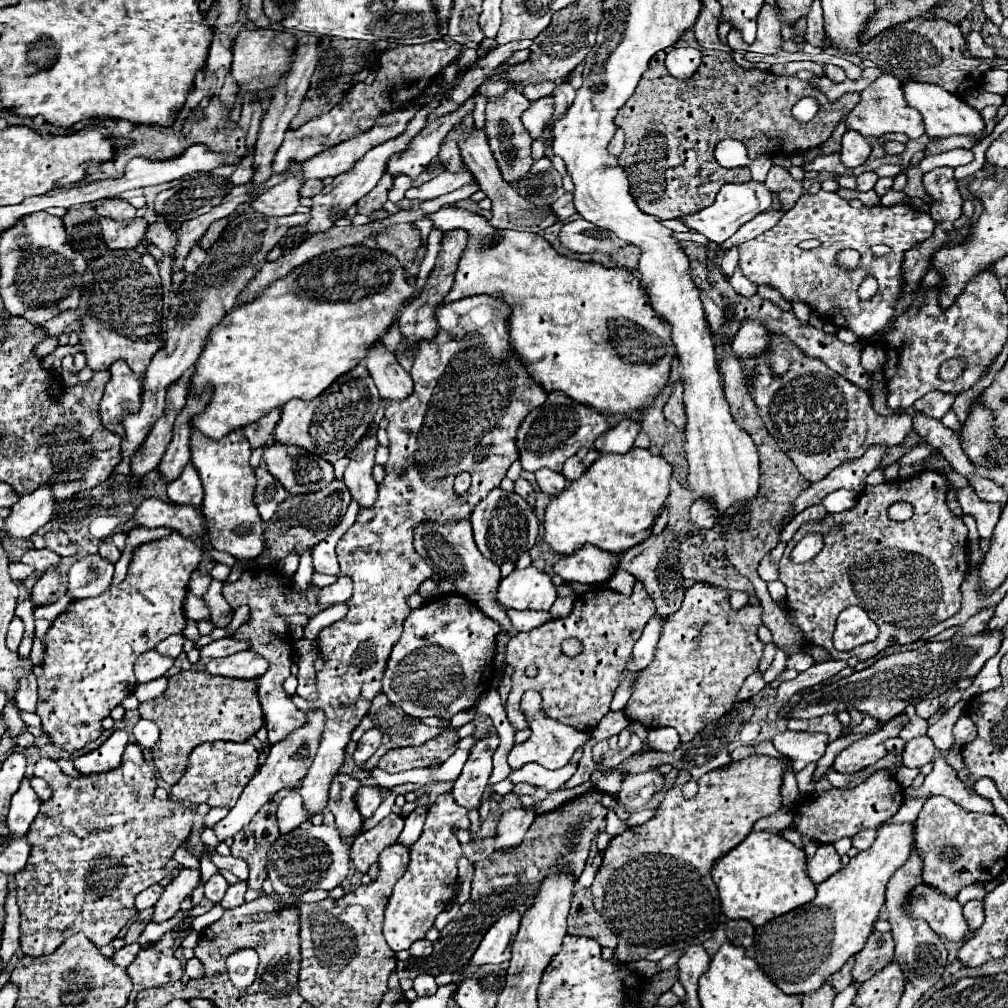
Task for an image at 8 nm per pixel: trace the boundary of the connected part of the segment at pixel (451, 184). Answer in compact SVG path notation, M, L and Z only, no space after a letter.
M462 166L456 174L444 170L442 174L434 176L434 178L428 180L426 184L422 184L422 186L418 186L418 188L410 188L410 190L406 192L406 198L408 198L408 200L420 200L420 202L424 202L424 200L434 200L434 198L438 198L438 196L444 196L444 194L448 194L448 192L454 192L454 190L470 184L470 182L474 182L474 176L470 174L470 170L466 170L466 166Z

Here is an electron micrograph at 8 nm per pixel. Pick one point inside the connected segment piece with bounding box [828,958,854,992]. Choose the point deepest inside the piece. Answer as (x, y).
(842, 978)

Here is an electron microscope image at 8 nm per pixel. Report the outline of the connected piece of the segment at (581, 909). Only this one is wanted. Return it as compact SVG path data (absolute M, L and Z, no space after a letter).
M580 888L572 896L572 908L568 914L568 934L592 936L600 946L614 948L616 936L602 922L602 916L592 906L590 888Z

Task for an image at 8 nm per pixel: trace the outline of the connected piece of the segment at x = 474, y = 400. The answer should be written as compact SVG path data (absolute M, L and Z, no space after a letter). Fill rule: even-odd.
M470 296L454 304L440 304L436 308L438 334L432 340L420 340L412 352L410 376L414 380L414 390L404 400L382 400L384 416L388 418L388 440L390 440L390 458L386 462L386 476L380 482L380 496L374 508L360 510L356 522L346 530L336 546L340 574L350 576L354 582L354 594L350 596L348 614L326 626L318 634L318 648L326 654L326 666L316 674L316 700L292 696L292 702L298 710L324 710L326 726L322 742L314 764L310 766L302 786L302 802L308 814L322 812L326 808L326 794L330 788L330 778L340 770L344 762L344 750L350 742L354 726L366 716L372 698L382 690L382 674L390 656L394 642L402 634L402 622L410 614L406 598L418 590L418 586L432 576L430 566L416 554L412 546L412 532L420 520L462 520L472 514L474 506L500 484L506 476L510 464L518 458L516 448L516 430L530 410L540 406L546 400L546 392L526 374L522 362L512 354L508 346L508 316L510 310L500 298L492 296ZM404 472L402 478L398 474ZM460 472L472 474L472 486L466 494L454 492L454 478Z

